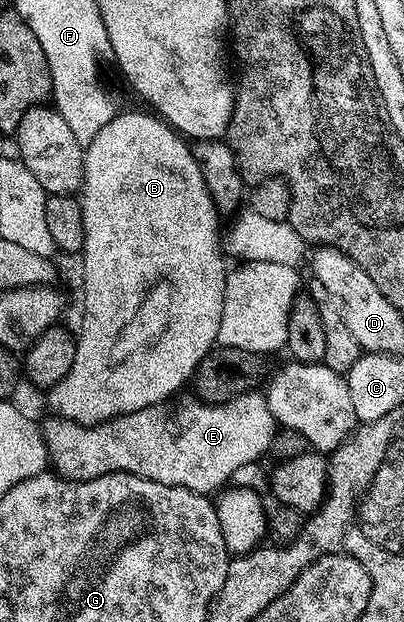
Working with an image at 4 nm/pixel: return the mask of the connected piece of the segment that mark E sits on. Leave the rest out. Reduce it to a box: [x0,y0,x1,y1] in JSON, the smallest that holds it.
[44,392,276,495]

